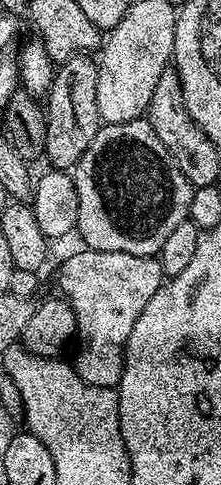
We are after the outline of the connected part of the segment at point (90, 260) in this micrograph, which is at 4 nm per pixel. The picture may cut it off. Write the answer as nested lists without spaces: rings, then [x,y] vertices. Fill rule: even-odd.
[[[80,248],[80,253],[75,253],[72,257],[67,257],[63,261],[63,266],[59,269],[59,289],[58,292],[70,301],[73,307],[73,315],[77,319],[77,346],[79,350],[75,353],[73,364],[75,366],[75,374],[81,379],[85,379],[85,383],[89,383],[98,389],[115,389],[121,379],[121,371],[123,370],[123,352],[127,346],[129,339],[129,331],[133,331],[133,323],[137,323],[137,315],[141,315],[141,311],[145,311],[145,303],[149,303],[149,299],[153,299],[153,295],[157,295],[157,291],[165,284],[163,268],[159,262],[158,256],[146,257],[145,255],[129,255],[121,251],[97,251],[96,249]]]

